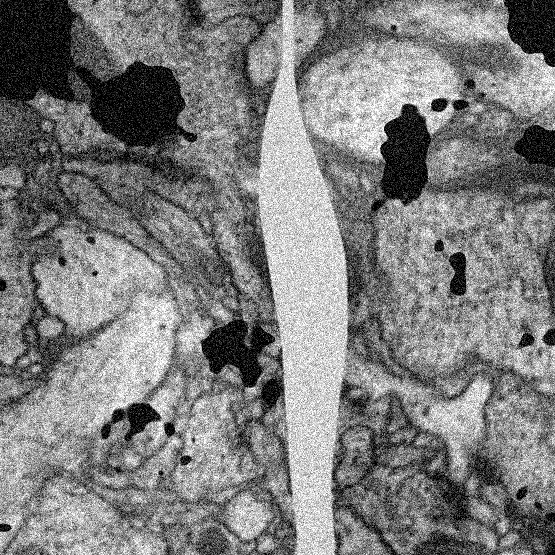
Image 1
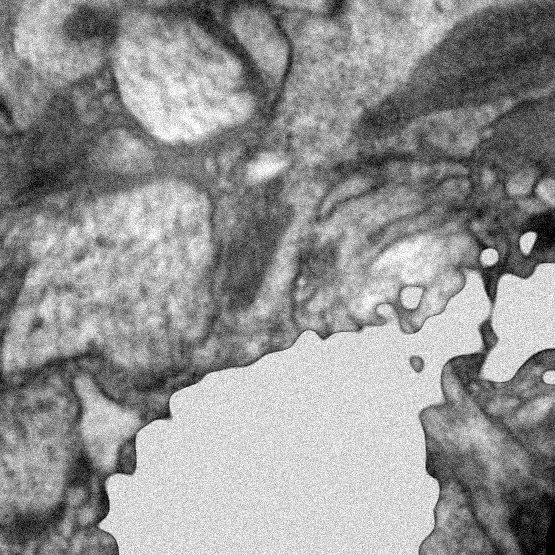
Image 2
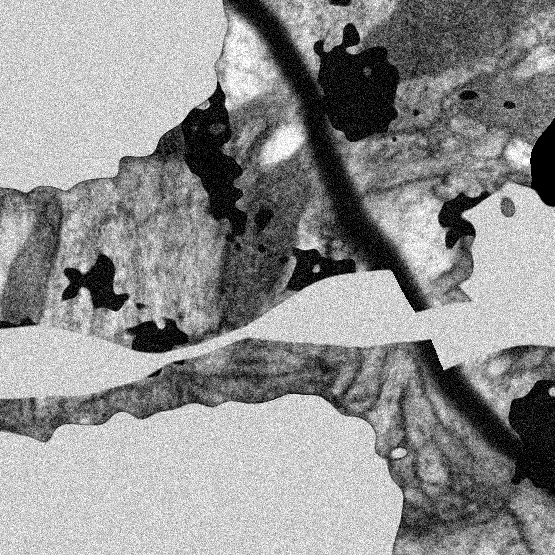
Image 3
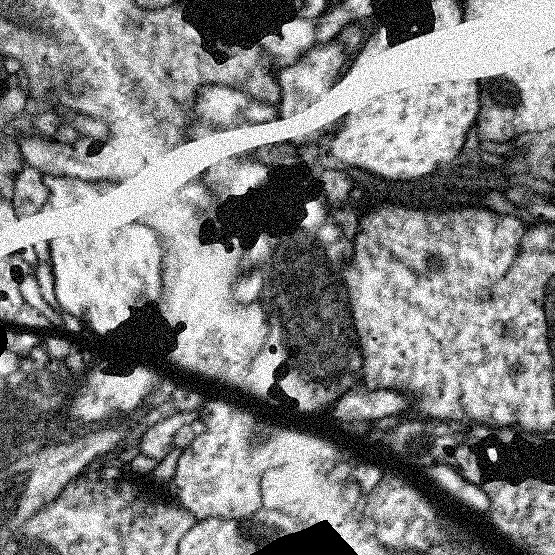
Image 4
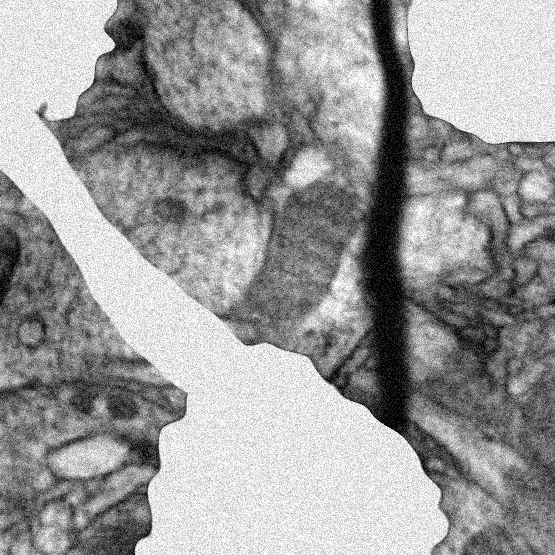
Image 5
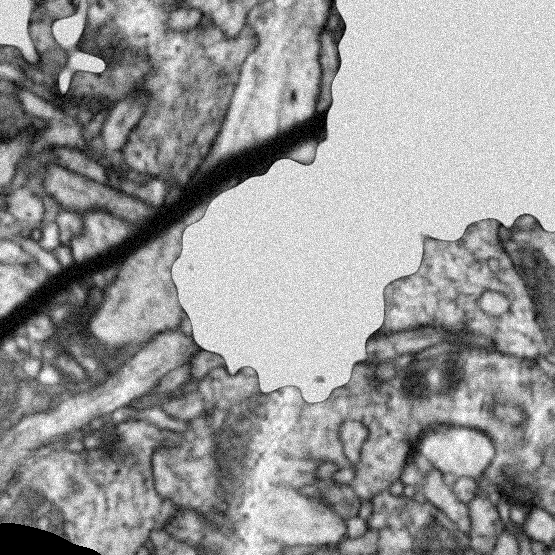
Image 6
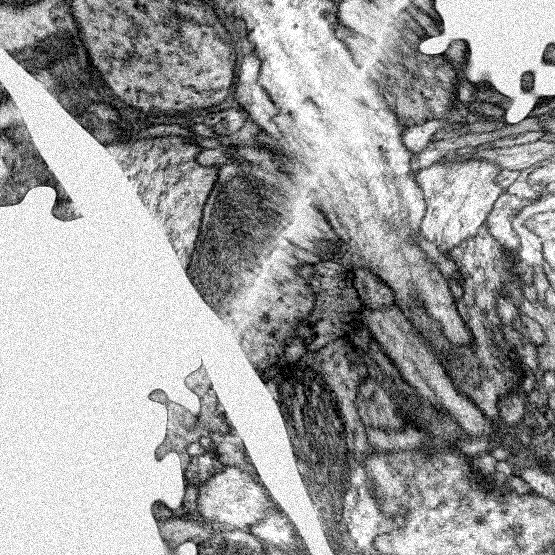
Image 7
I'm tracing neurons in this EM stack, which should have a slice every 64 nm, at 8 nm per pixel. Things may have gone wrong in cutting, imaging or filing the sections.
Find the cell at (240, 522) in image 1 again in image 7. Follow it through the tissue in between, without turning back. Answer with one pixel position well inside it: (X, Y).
(232, 500)

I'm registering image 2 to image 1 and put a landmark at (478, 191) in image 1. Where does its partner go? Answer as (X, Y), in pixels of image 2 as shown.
(101, 197)

